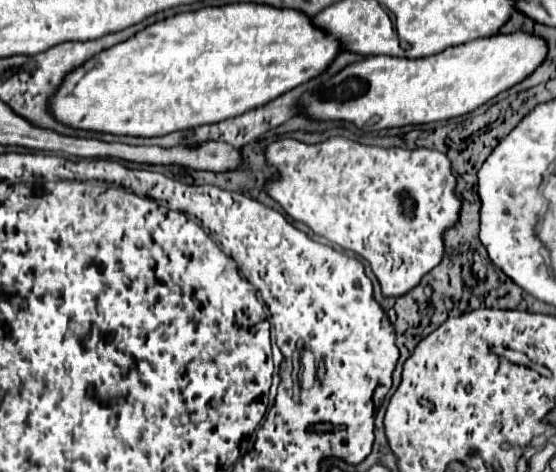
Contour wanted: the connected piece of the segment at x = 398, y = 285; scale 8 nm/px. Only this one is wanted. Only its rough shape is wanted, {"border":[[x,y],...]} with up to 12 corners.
{"border":[[333,136],[265,192],[405,296],[459,222],[451,160]]}

